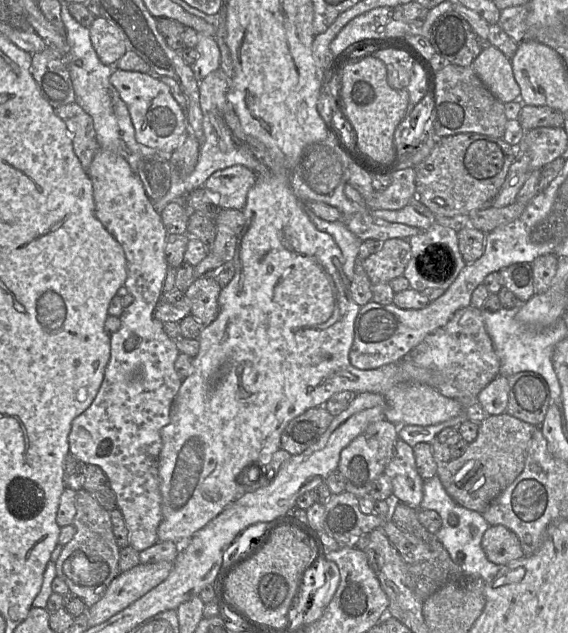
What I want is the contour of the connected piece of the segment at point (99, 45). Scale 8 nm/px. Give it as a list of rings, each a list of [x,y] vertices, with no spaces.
[[[96,17],[90,29],[92,45],[100,61],[113,66],[127,52],[117,28],[103,17]]]

